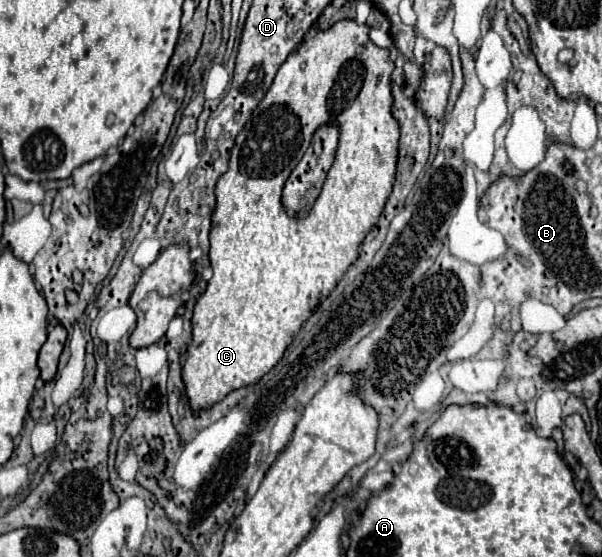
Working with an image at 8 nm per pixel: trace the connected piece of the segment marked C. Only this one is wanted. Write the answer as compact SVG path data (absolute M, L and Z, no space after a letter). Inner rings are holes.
M341 19L333 27L329 27L327 31L317 31L311 41L303 41L299 45L299 49L293 51L287 57L287 61L279 67L279 71L275 75L275 81L269 87L267 95L255 107L251 119L245 123L245 127L239 131L239 135L235 139L235 147L231 151L229 169L219 177L217 189L215 189L217 207L213 211L211 251L209 251L213 277L209 279L205 293L197 299L197 305L195 305L195 311L193 311L193 343L187 349L187 357L185 357L185 365L183 365L183 379L185 379L189 403L191 403L193 409L203 409L203 407L209 407L209 405L221 401L229 391L259 381L271 367L277 365L277 361L283 357L283 351L293 341L295 333L311 317L313 309L333 291L333 287L337 285L337 281L345 275L347 267L357 261L359 247L361 247L363 239L377 225L377 219L383 213L383 207L385 207L385 203L387 203L387 199L389 199L389 195L393 191L393 175L395 175L395 167L397 167L397 147L399 147L399 123L397 123L397 119L391 113L391 107L393 107L391 73L395 69L395 63L389 59L389 49L381 49L373 41L369 41L369 31L371 31L369 25L359 25L353 19ZM325 123L337 123L339 131L341 131L335 163L333 163L333 167L327 173L321 193L315 201L311 213L307 213L305 217L291 217L285 211L283 203L281 203L283 185L285 185L287 177L291 175L291 169L295 169L295 165L299 163L299 159L307 151L315 129L319 125L325 125Z

